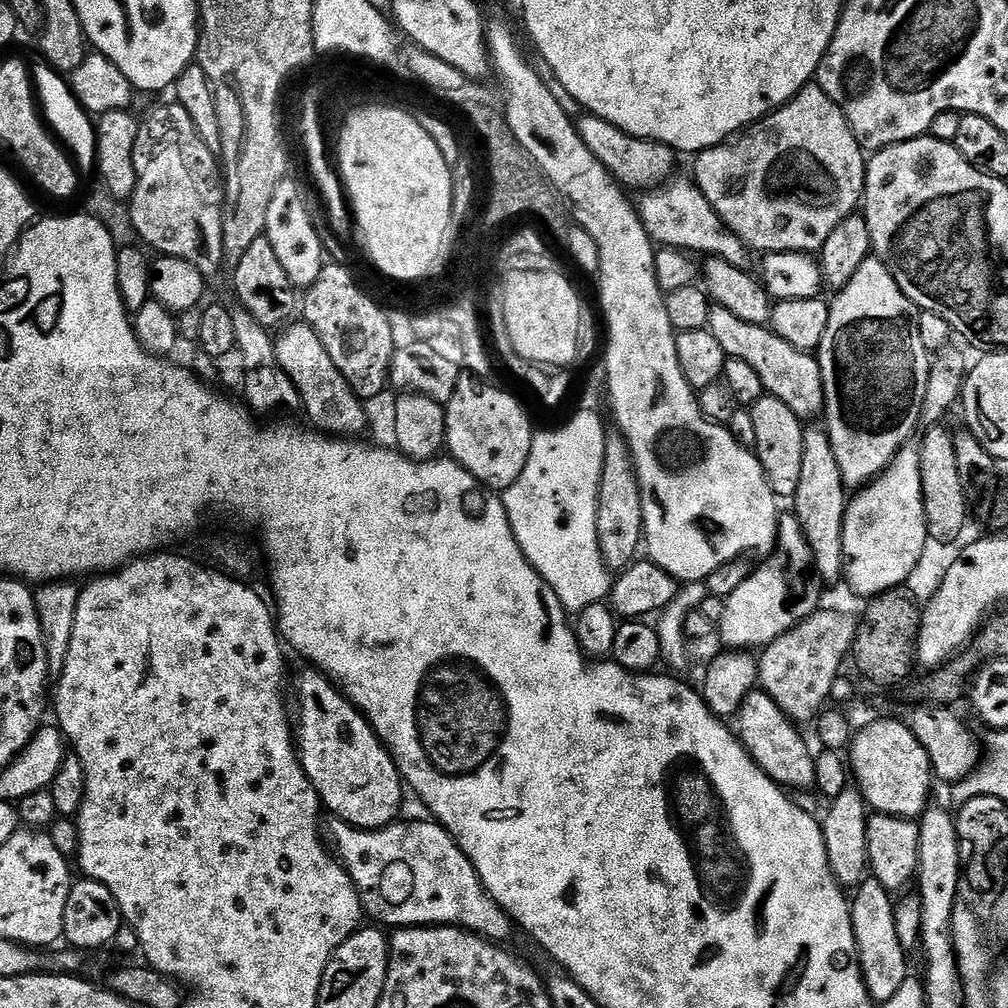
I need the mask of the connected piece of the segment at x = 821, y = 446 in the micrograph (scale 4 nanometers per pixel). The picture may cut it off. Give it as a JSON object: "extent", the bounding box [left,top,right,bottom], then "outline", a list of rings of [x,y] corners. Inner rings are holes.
{"extent":[794,426,846,584],"outline":[[[808,426],[804,429],[802,475],[798,481],[794,503],[796,503],[794,505],[796,517],[800,519],[812,551],[815,575],[820,575],[828,584],[834,583],[836,579],[839,581],[845,562],[842,530],[844,529],[846,489],[842,482],[842,470],[838,470],[838,458],[834,458],[834,446],[830,446],[830,438],[823,427]]]}

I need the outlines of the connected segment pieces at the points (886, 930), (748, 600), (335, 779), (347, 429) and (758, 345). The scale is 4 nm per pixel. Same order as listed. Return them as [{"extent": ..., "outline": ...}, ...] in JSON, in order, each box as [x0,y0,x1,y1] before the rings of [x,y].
[{"extent":[850,886,909,1005],"outline":[[[860,886],[855,889],[856,897],[850,900],[852,909],[852,929],[856,939],[856,955],[860,958],[860,973],[864,976],[864,985],[870,997],[877,1005],[884,1005],[898,994],[898,986],[909,979],[906,950],[898,942],[896,929],[896,909],[889,893],[879,886],[872,889]]]},{"extent":[718,568,820,650],"outline":[[[756,568],[752,570],[744,582],[727,599],[724,600],[724,609],[722,618],[718,623],[718,639],[725,644],[724,648],[728,650],[763,650],[768,645],[773,644],[784,632],[789,632],[795,624],[805,620],[817,611],[820,596],[816,593],[816,588],[808,584],[804,588],[801,596],[796,596],[792,604],[784,600],[784,572],[780,568]]]},{"extent":[296,670,405,828],"outline":[[[307,670],[296,684],[300,695],[300,724],[298,720],[298,755],[304,772],[320,796],[321,805],[332,811],[331,815],[355,828],[384,828],[393,823],[404,800],[405,785],[396,761],[384,747],[372,724],[360,709],[348,701],[347,696],[319,670]]]},{"extent":[275,322,368,438],"outline":[[[292,322],[275,337],[278,366],[294,382],[300,395],[302,412],[312,419],[311,427],[336,438],[360,438],[368,428],[368,412],[365,401],[354,394],[354,390],[342,378],[338,366],[326,354],[322,338],[306,322]]]},{"extent":[708,307,824,418],"outline":[[[713,307],[710,318],[708,319],[708,328],[715,331],[722,342],[722,350],[726,354],[732,354],[737,348],[739,355],[750,366],[754,366],[762,378],[762,386],[765,393],[770,396],[782,398],[794,414],[801,418],[808,416],[819,417],[824,410],[824,383],[820,373],[819,359],[811,352],[803,352],[790,342],[782,339],[777,332],[769,330],[767,327],[758,324],[747,324],[742,322],[734,314],[725,312],[723,308]]]}]

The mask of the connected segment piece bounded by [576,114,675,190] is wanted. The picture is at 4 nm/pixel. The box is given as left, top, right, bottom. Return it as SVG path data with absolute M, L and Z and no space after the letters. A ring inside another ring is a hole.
M584 114L581 117L576 122L579 136L586 142L590 152L606 166L619 183L625 184L627 187L640 188L639 190L648 190L661 185L671 177L672 171L670 170L675 155L664 144L631 136L628 132L614 127L612 123L606 122L600 116Z

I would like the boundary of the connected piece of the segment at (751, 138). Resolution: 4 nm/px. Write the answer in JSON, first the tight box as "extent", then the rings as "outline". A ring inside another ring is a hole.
{"extent":[694,82,866,254],"outline":[[[815,82],[806,85],[798,95],[790,98],[780,108],[773,108],[768,115],[756,123],[748,125],[743,132],[737,132],[735,136],[730,136],[721,144],[707,148],[705,152],[695,153],[694,160],[696,160],[695,184],[709,200],[710,206],[720,216],[725,228],[734,233],[749,249],[757,248],[760,254],[772,252],[819,253],[820,248],[826,242],[826,238],[830,238],[834,226],[838,226],[838,222],[842,222],[846,217],[853,215],[862,204],[866,153],[856,140],[856,135],[850,130],[843,107],[833,97],[827,96],[819,84]]]}

